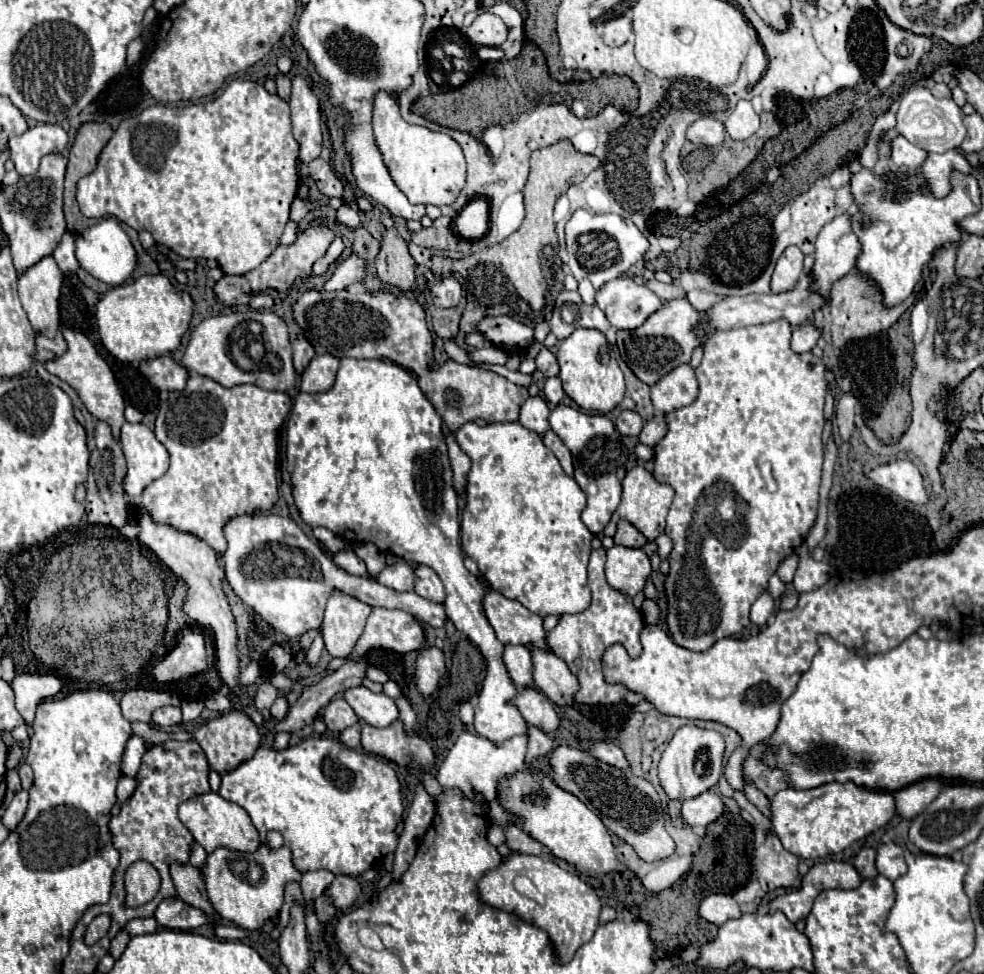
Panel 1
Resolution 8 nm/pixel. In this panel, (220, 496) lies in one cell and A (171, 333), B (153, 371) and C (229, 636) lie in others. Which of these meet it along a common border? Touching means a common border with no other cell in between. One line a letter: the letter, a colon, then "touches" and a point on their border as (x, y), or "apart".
A: apart
B: touches (180, 389)
C: touches (182, 531)

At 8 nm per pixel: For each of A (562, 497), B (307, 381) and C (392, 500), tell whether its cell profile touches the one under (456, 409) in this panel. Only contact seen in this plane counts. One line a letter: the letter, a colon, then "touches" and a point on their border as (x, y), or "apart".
A: touches (502, 421)
B: touches (328, 353)
C: touches (414, 378)

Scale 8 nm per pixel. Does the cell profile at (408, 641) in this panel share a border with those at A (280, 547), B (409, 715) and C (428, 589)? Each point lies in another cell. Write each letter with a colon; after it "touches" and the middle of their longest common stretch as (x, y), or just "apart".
A: touches (399, 609)
B: apart
C: apart

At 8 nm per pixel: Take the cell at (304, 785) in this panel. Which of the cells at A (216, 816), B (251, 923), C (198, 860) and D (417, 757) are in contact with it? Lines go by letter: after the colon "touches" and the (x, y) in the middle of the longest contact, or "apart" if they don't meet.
A: touches (243, 809)
B: touches (291, 859)
C: apart
D: touches (376, 756)

